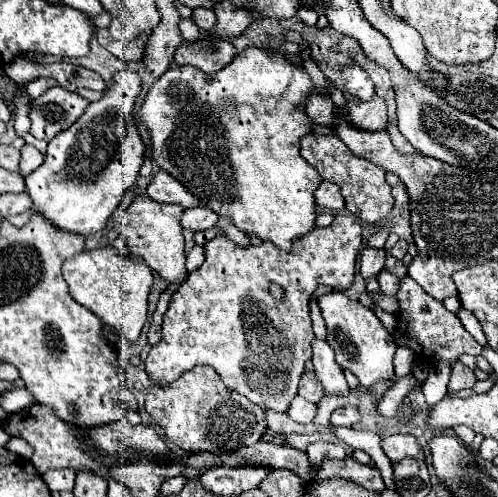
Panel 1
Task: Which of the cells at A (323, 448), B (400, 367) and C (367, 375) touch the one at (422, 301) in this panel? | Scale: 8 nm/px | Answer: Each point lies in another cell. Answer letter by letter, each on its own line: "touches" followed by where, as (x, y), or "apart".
A: apart
B: touches (411, 348)
C: touches (394, 339)

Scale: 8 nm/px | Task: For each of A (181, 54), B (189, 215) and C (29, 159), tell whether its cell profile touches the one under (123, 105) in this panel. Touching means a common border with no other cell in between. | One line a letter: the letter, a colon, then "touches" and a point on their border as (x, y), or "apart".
A: apart
B: apart
C: touches (37, 167)

